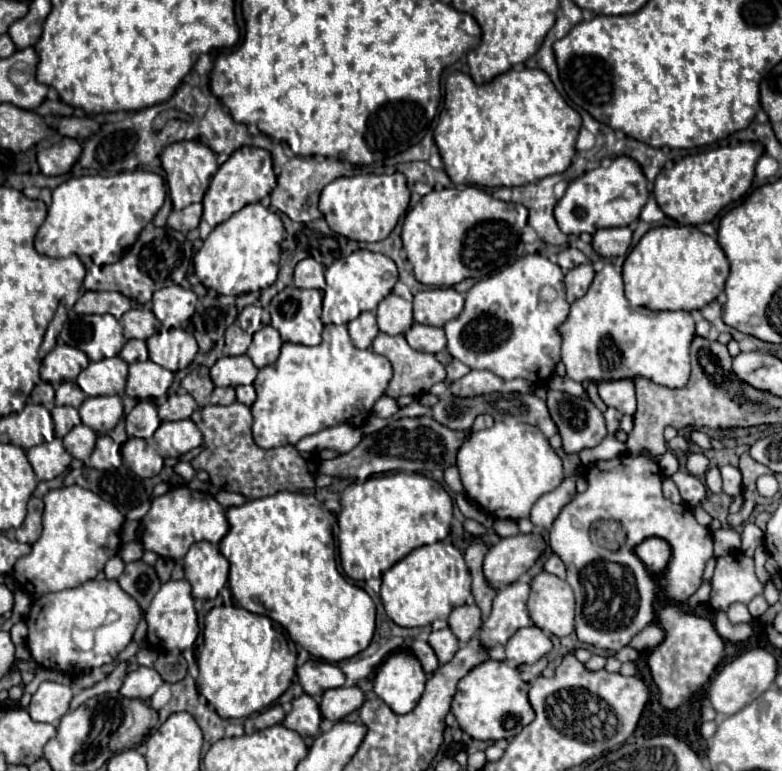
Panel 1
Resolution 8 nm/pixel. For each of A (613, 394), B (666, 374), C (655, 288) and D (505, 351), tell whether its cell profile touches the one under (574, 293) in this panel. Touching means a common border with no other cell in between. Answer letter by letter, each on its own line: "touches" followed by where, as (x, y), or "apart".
A: apart
B: touches (586, 291)
C: apart
D: touches (564, 290)

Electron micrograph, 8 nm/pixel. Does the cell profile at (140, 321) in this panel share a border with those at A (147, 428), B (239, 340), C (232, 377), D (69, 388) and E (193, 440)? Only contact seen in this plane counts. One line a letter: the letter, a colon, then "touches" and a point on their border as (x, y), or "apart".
A: apart
B: apart
C: apart
D: apart
E: apart

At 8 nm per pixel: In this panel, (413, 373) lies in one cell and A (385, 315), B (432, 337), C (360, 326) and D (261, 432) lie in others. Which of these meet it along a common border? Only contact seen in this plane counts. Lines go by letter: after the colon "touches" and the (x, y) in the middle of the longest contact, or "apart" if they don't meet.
A: touches (391, 334)
B: touches (417, 349)
C: touches (373, 340)
D: touches (389, 363)

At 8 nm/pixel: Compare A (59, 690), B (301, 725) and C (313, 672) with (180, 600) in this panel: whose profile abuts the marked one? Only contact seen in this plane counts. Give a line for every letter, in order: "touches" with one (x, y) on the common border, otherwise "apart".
A: apart
B: apart
C: apart

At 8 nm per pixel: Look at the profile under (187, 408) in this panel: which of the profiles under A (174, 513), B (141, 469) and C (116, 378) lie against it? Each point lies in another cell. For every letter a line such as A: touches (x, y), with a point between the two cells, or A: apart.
A: apart
B: apart
C: apart

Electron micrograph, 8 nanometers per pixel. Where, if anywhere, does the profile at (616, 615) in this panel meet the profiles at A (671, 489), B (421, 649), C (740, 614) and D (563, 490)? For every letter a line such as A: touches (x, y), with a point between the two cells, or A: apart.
A: touches (665, 496)
B: apart
C: apart
D: touches (560, 511)

